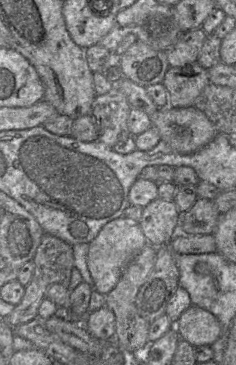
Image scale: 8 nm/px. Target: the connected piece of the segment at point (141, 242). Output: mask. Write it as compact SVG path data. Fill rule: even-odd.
M124 216L106 223L98 235L89 243L87 266L95 284L95 289L107 295L118 283L123 271L135 256L148 244L139 225Z

